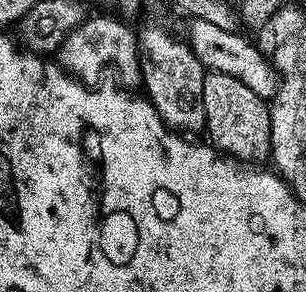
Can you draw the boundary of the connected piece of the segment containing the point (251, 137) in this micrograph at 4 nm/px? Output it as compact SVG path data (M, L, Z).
M206 71L203 78L203 105L206 110L204 131L209 132L208 143L212 144L218 153L228 154L238 162L265 162L270 159L273 150L270 105L262 96L255 94L255 90L243 86L243 82L239 82L239 78L231 78L231 74Z

